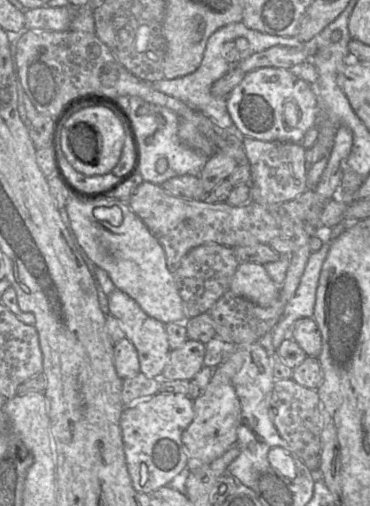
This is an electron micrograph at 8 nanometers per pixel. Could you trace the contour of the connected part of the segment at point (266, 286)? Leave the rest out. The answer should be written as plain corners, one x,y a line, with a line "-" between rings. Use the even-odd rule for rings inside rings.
240,263
232,277
229,290
261,307
269,307
278,299
280,287
270,278
264,265

